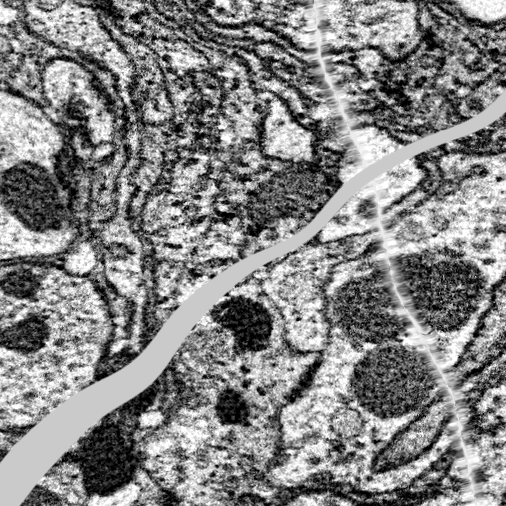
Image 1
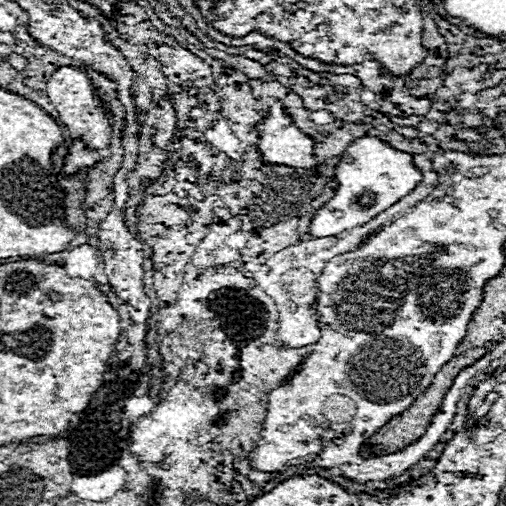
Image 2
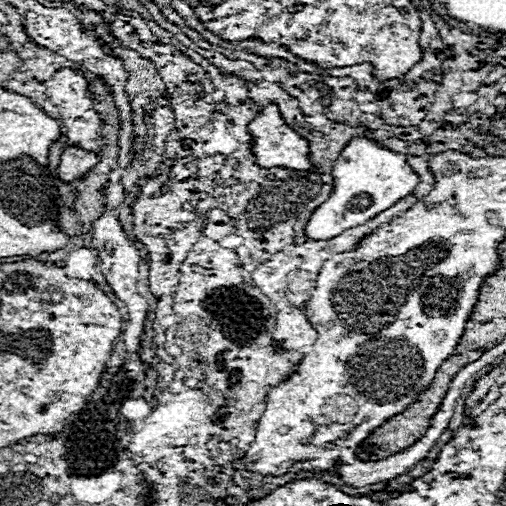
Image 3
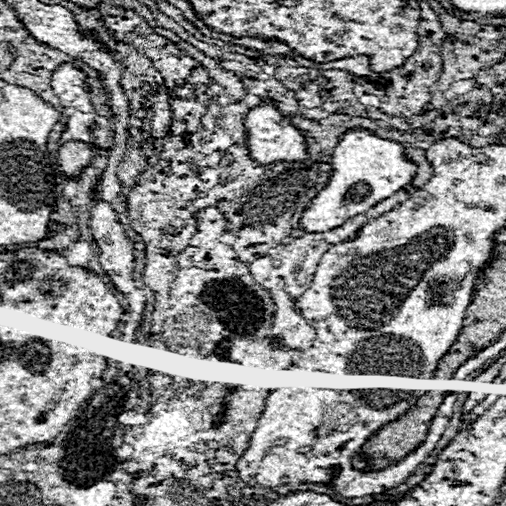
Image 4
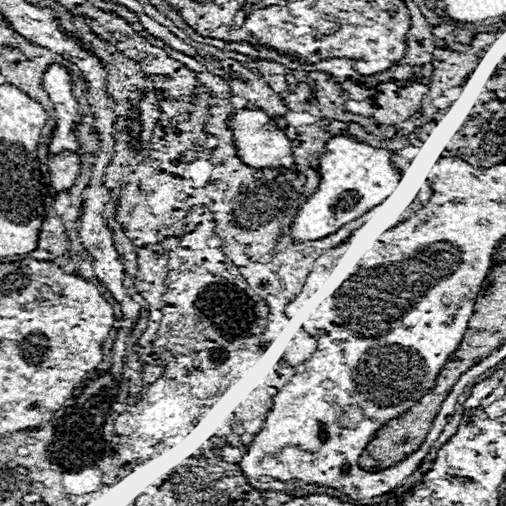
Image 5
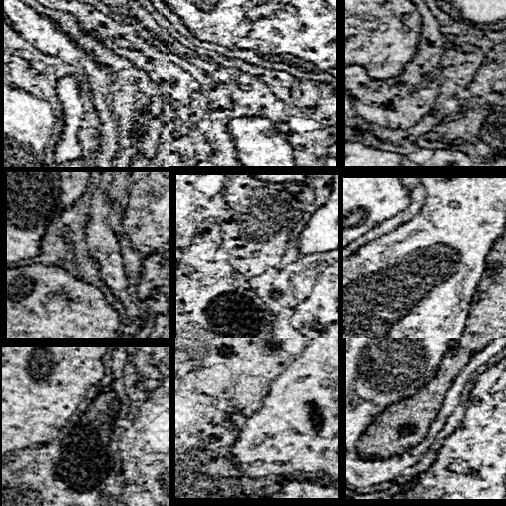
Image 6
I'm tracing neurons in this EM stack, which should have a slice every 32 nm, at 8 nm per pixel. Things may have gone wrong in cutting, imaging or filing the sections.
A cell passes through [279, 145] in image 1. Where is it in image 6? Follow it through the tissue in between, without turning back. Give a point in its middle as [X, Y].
[261, 148]

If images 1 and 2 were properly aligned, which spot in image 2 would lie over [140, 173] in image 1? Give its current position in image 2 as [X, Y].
[143, 174]

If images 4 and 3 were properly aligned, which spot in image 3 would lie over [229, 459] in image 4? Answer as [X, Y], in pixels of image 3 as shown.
[230, 451]

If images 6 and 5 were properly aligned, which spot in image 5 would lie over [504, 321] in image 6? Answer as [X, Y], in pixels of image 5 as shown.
[505, 318]

